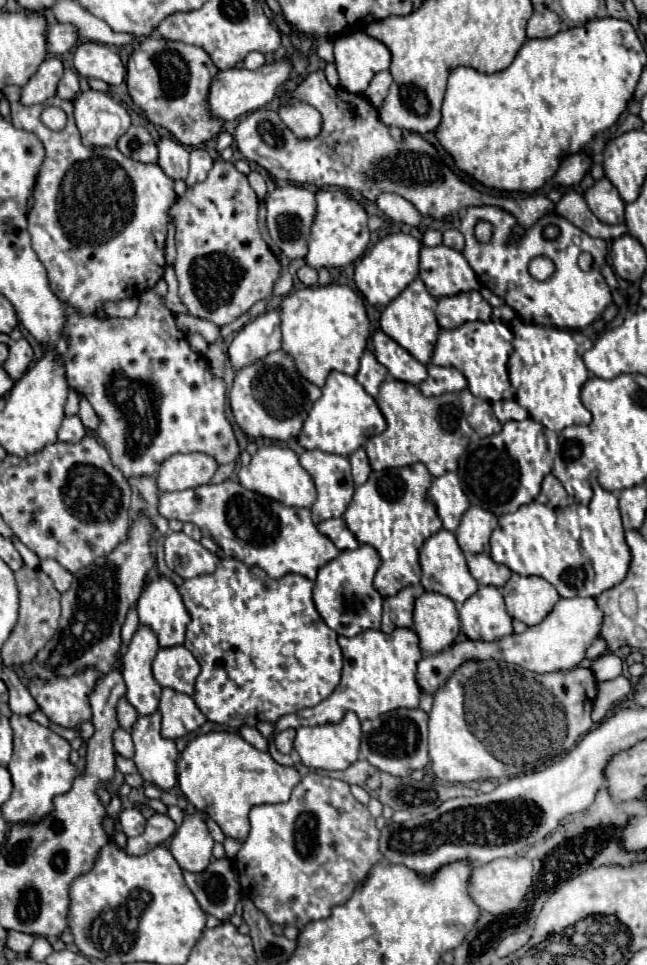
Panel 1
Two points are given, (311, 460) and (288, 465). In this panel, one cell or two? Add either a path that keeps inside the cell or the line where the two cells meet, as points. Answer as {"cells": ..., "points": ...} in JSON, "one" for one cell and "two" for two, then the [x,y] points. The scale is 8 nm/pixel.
{"cells":"two","points":[[299,456],[302,467],[312,476],[317,491],[316,502],[311,508]]}

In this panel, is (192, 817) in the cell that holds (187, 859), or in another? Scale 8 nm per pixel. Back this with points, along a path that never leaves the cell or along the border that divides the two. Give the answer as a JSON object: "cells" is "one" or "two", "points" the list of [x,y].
{"cells":"one","points":[[188,839]]}

